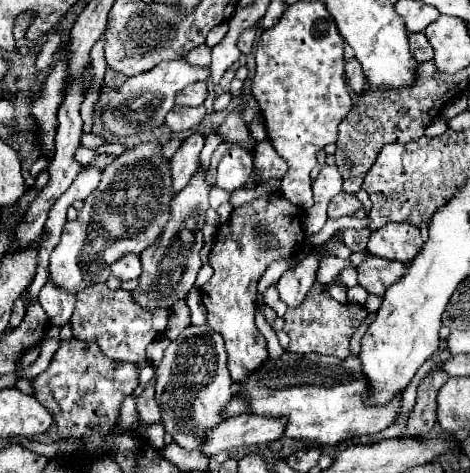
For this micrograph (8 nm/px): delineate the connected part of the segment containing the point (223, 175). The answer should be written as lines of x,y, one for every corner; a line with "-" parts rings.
233,147
229,153
223,155
223,159
217,165
217,187
225,191
243,189
251,177
253,161
251,153
243,147

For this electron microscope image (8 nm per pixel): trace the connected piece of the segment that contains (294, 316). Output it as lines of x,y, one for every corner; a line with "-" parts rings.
315,283
303,303
299,307
289,307
285,313
285,333
289,335
289,351
309,353
315,351
319,355
335,355
345,359
349,355
349,339
353,331
367,317
367,309
357,303
339,303
329,295
327,285

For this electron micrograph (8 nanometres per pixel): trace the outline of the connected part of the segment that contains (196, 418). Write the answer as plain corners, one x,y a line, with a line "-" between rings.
189,325
175,341
171,341
161,365
155,369
155,399
161,407
163,427
183,449
199,449
203,433
221,421
219,413
235,393
225,361
227,355
219,333
207,329
207,325

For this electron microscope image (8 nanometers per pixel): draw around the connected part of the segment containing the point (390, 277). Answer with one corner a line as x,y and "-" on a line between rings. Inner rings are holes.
369,255
363,265
357,267
359,285
363,285
369,293
383,295
389,285
397,283
403,277
405,269
399,261
387,261
375,255

